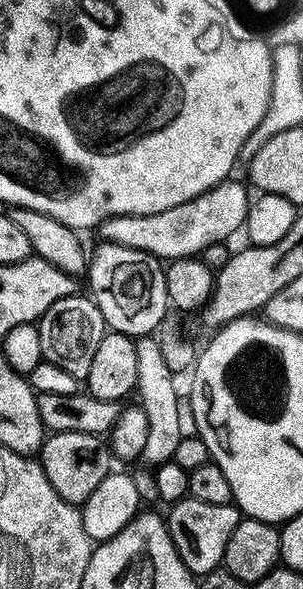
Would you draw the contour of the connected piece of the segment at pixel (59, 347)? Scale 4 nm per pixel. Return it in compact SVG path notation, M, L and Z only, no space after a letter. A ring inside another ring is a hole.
M76 296L57 300L57 304L53 304L49 312L45 312L37 325L41 332L43 361L69 372L69 376L73 376L80 384L86 383L97 356L97 348L101 348L101 340L105 340L109 333L105 316L95 299Z

